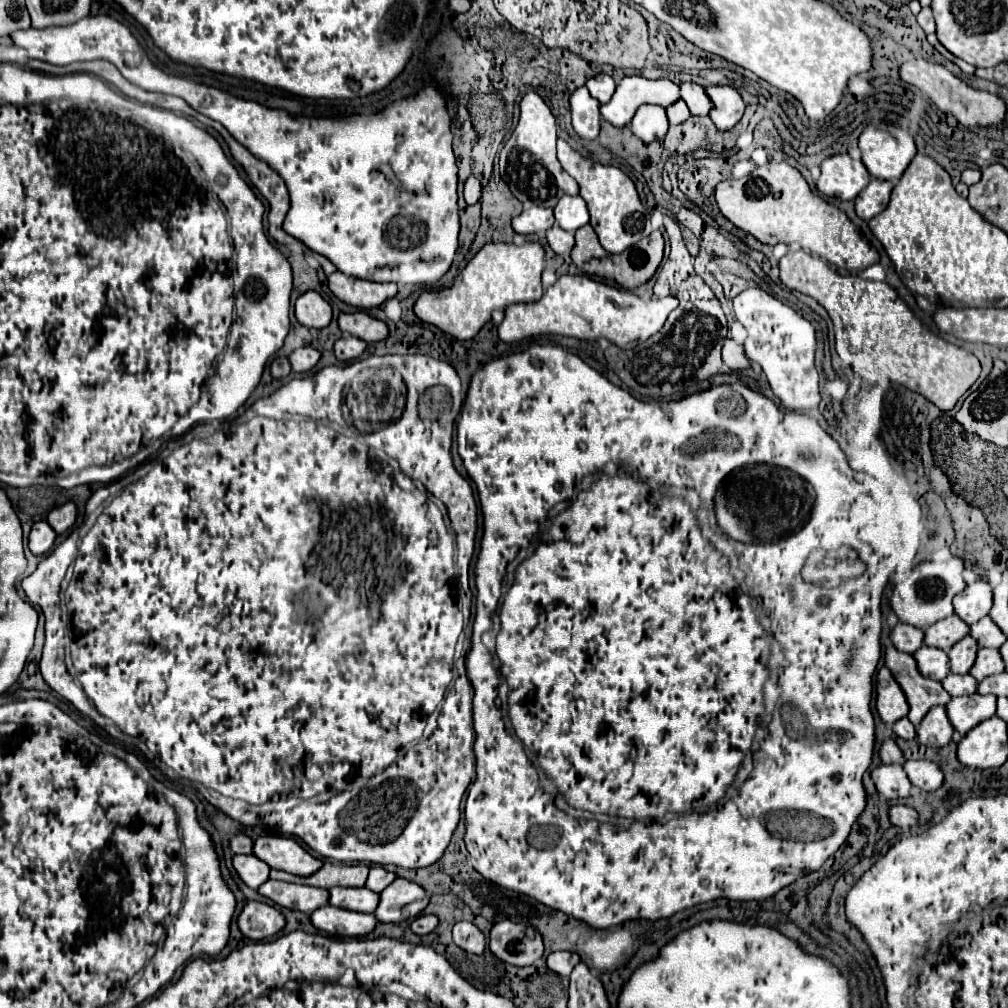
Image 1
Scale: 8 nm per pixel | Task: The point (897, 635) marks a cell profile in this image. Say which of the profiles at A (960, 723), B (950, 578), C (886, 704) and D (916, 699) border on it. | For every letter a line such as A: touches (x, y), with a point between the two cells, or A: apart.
A: apart
B: touches (911, 624)
C: apart
D: touches (898, 648)

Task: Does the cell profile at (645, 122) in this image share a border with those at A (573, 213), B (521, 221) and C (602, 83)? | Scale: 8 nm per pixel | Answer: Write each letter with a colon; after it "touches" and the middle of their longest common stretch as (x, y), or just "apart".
A: apart
B: apart
C: apart

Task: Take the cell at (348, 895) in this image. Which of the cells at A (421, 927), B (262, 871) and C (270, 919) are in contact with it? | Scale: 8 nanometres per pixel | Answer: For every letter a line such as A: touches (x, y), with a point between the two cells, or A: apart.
A: apart
B: apart
C: apart

